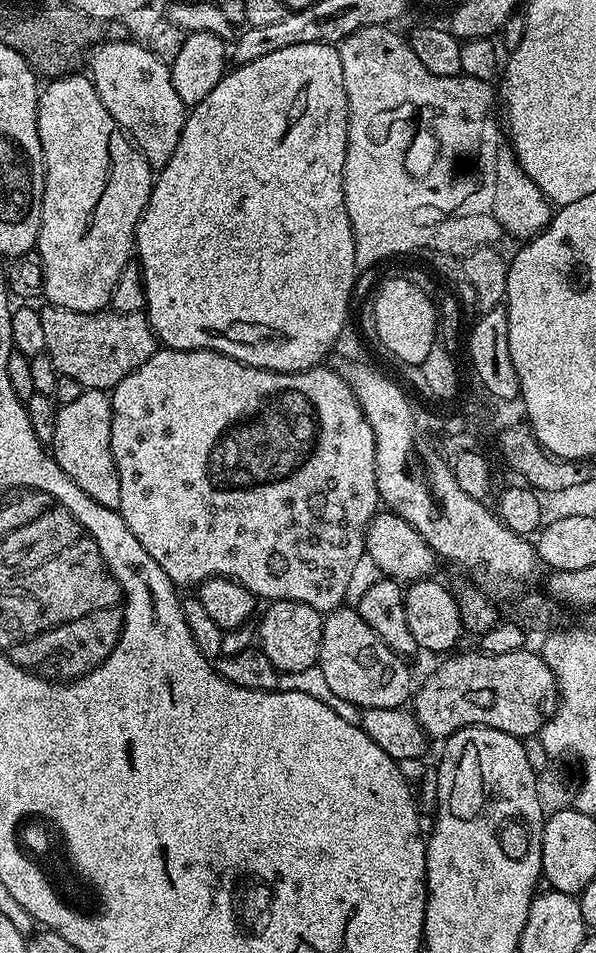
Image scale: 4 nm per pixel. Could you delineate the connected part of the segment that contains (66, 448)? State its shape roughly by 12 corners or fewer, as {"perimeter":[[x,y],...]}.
{"perimeter":[[109,393],[57,407],[50,451],[78,490],[119,509]]}

